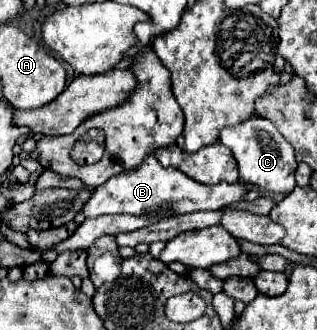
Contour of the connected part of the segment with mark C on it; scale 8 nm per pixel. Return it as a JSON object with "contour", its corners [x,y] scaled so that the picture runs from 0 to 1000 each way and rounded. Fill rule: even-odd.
{"contour":[[[804,345],[798,358],[760,376],[703,388],[691,418],[735,461],[754,497],[754,533],[767,552],[804,558],[861,588],[912,588],[931,570],[937,485],[924,467],[924,442],[893,418],[893,406],[849,364]]]}

